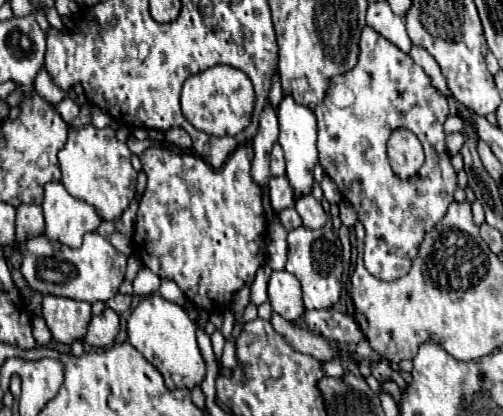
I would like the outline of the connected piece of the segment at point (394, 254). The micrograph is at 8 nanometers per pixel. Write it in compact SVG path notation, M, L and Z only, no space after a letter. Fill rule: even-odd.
M363 27L359 39L359 61L355 69L343 73L343 81L347 81L349 89L355 93L355 105L339 109L333 107L329 99L323 99L323 103L315 107L317 127L319 127L319 139L317 139L319 163L325 169L325 173L337 183L339 191L345 195L345 201L353 205L353 209L359 215L359 221L365 227L367 271L377 279L393 281L411 269L411 261L417 255L423 235L429 229L433 229L437 221L445 217L447 207L453 201L453 191L457 187L457 173L451 165L451 157L445 145L445 131L443 131L443 125L449 115L449 105L447 99L443 99L431 87L429 77L423 73L419 65L415 65L409 59L409 55L397 49L393 43L389 43L371 27ZM399 127L413 131L425 149L425 163L419 169L419 175L415 175L409 181L401 181L399 177L395 177L387 161L387 139L391 131Z

